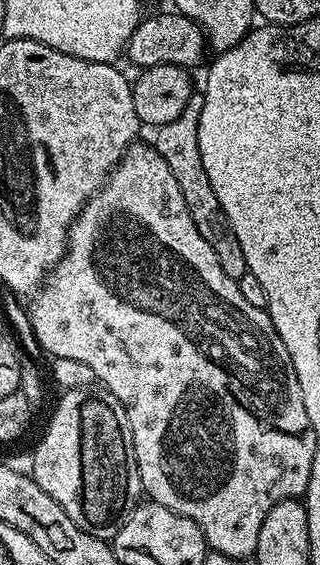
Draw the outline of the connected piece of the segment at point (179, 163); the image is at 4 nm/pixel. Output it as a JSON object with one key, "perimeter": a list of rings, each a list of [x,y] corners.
{"perimeter":[[[195,93],[183,105],[183,113],[175,117],[175,121],[167,121],[167,125],[156,128],[155,146],[159,157],[167,161],[167,165],[179,184],[179,193],[183,193],[183,201],[187,205],[187,213],[191,213],[191,221],[195,221],[195,229],[203,233],[203,241],[215,249],[215,257],[219,257],[219,266],[223,273],[232,279],[241,279],[248,272],[247,257],[243,257],[235,233],[229,227],[227,217],[219,205],[219,197],[215,197],[215,189],[211,189],[211,181],[207,177],[207,169],[203,169],[203,157],[199,157],[199,113],[203,113],[204,94]]]}

